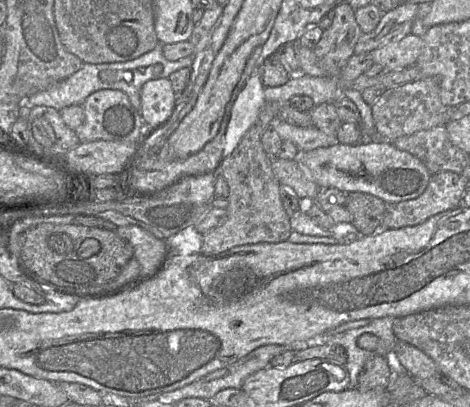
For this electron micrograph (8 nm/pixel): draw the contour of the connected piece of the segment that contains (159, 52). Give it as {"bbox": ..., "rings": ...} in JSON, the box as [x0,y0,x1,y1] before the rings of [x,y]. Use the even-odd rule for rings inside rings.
{"bbox":[24,44,192,111],"rings":[[[163,44],[140,57],[126,62],[109,63],[84,63],[82,67],[67,79],[58,82],[44,91],[33,94],[24,101],[29,107],[46,106],[58,111],[71,105],[81,105],[92,93],[102,89],[115,89],[124,92],[133,107],[140,110],[141,88],[149,80],[168,78],[173,72],[190,68],[192,57],[181,58],[176,61],[169,61],[163,55]]]}

